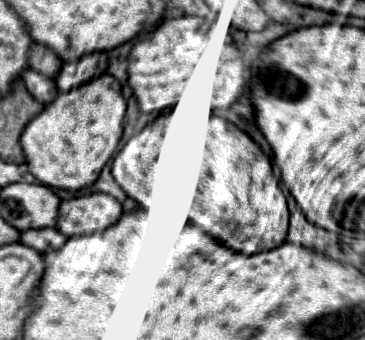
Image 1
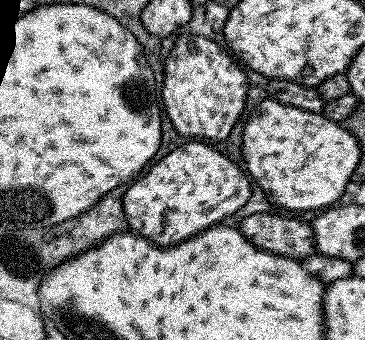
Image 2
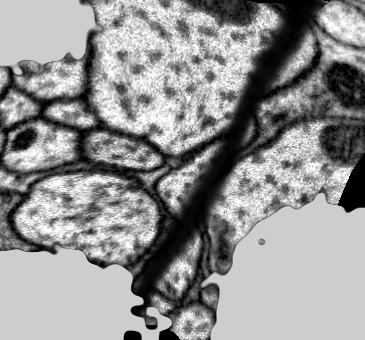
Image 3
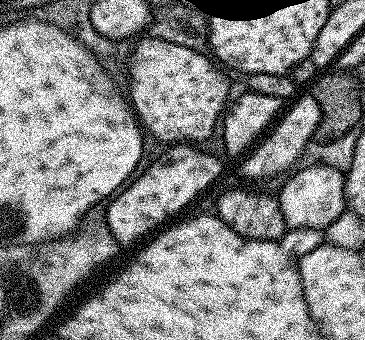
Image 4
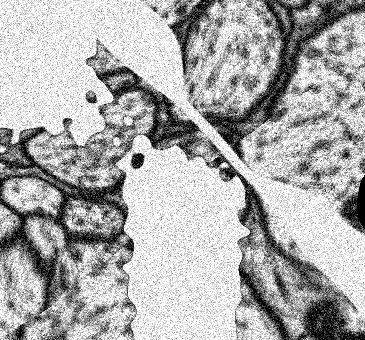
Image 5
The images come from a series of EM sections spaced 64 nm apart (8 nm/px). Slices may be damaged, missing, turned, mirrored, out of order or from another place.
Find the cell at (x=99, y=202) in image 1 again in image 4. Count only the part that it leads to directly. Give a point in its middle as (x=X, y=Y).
(x=250, y=218)

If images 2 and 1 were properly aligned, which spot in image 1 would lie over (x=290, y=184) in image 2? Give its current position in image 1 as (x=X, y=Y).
(x=80, y=165)

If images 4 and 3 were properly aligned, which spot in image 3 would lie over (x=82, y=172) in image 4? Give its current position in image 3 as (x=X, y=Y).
(x=267, y=181)

